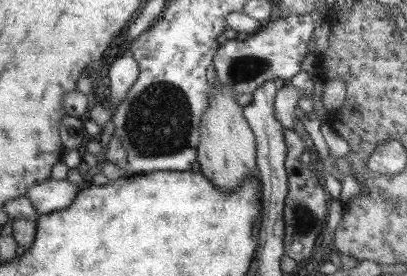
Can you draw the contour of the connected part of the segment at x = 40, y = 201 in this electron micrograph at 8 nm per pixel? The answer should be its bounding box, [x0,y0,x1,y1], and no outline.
[25,178,81,215]

